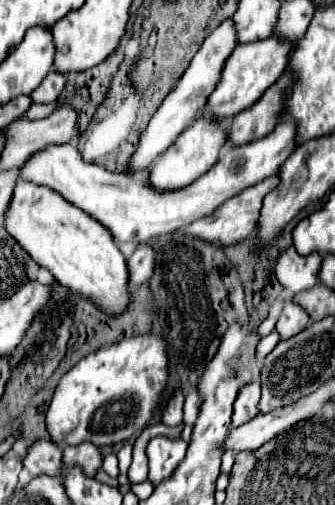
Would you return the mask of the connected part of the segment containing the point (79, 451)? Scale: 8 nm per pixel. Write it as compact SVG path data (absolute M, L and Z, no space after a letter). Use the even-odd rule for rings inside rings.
M80 444L80 446L66 446L64 448L64 456L62 456L62 468L82 468L84 474L88 474L90 478L96 476L96 472L102 466L102 452L98 446L92 444Z

